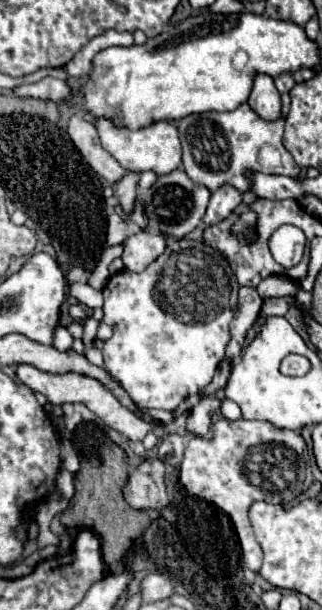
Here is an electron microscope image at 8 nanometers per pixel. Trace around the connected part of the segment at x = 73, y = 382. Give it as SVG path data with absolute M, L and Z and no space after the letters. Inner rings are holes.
M19 365L17 367L17 377L21 383L25 383L29 389L37 391L37 393L43 393L49 403L53 405L65 405L65 403L83 403L87 405L95 415L99 415L105 425L109 425L111 429L123 433L127 439L131 441L143 441L143 437L153 429L153 425L145 423L143 419L139 419L137 415L133 415L129 409L125 409L115 397L111 391L107 391L97 379L91 379L85 375L79 375L79 373L63 373L63 375L53 375L53 373L45 373L45 371L39 371L37 367L31 367L31 365Z

